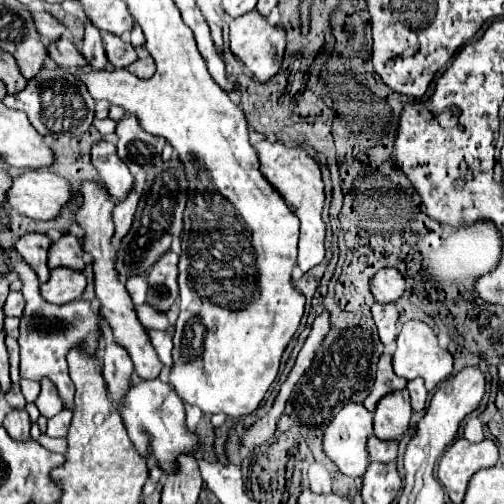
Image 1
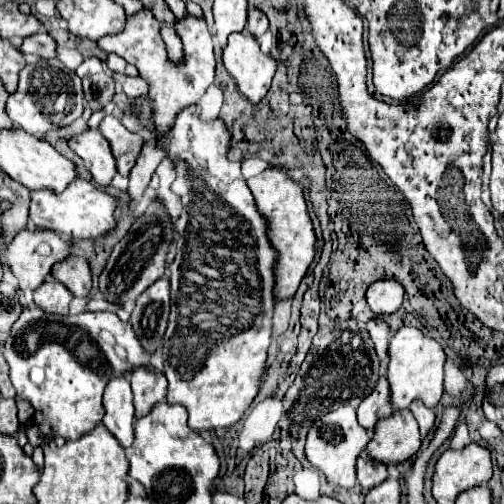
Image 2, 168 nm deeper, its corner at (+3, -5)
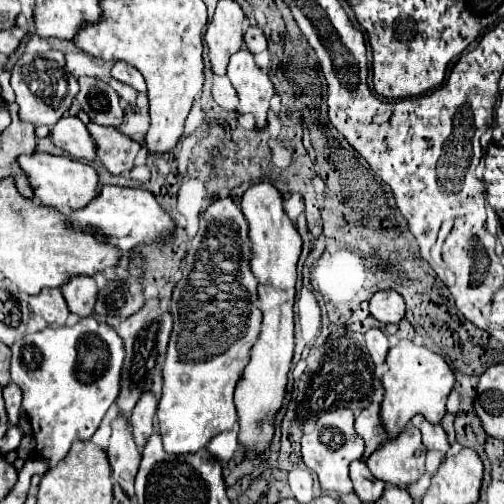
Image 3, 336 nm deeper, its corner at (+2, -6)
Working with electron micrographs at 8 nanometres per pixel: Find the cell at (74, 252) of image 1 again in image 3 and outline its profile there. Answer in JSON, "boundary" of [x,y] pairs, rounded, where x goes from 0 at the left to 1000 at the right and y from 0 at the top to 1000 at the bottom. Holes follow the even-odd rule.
{"boundary":[[[145,552],[129,571],[121,571],[141,623],[161,631],[185,623],[185,607],[192,595],[192,567],[185,552]]]}

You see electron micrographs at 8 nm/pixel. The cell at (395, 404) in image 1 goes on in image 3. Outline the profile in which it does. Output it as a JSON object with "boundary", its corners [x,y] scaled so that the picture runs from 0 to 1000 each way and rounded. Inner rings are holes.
{"boundary":[[[808,845],[808,853],[796,857],[796,865],[788,873],[768,873],[732,913],[728,925],[736,933],[736,940],[768,960],[780,964],[796,964],[808,968],[815,960],[823,960],[839,937],[843,937],[843,889],[835,881],[835,857],[823,845]]]}

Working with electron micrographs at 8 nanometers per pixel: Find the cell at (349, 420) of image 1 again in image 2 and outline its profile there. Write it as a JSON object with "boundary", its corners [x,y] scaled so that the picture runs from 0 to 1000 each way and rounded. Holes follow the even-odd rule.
{"boundary":[[[679,804],[663,815],[651,815],[643,827],[627,831],[607,871],[607,911],[635,931],[647,950],[683,970],[698,970],[706,962],[706,911],[714,895],[730,883],[738,859],[730,859],[706,831],[706,812]]]}

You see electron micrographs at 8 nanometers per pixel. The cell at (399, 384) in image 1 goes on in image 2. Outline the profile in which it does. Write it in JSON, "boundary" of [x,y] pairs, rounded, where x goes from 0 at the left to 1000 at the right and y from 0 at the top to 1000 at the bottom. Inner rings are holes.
{"boundary":[[[758,744],[750,752],[750,764],[742,768],[742,776],[714,800],[710,808],[710,839],[722,851],[742,851],[746,835],[758,827],[778,823],[778,796],[774,796],[774,772],[770,772],[770,756]]]}

